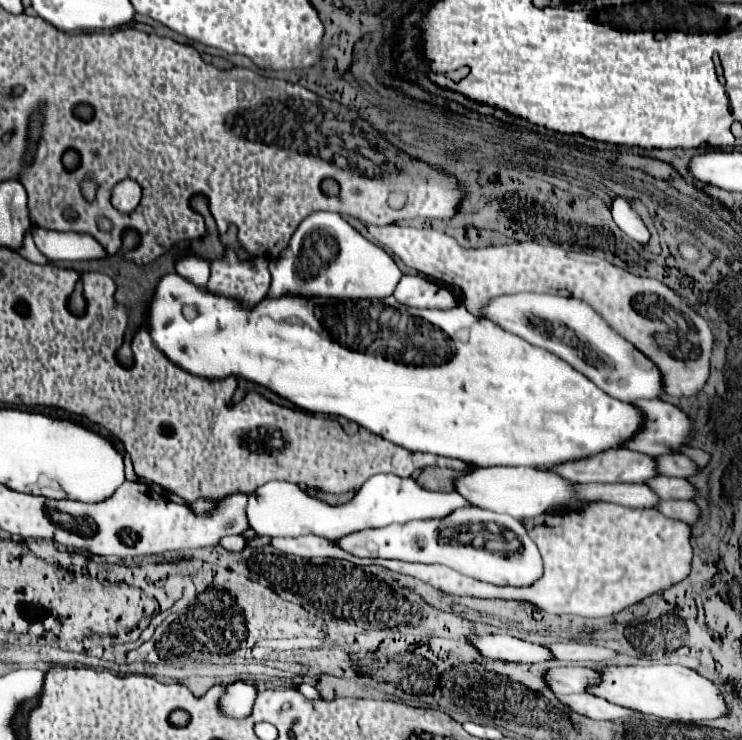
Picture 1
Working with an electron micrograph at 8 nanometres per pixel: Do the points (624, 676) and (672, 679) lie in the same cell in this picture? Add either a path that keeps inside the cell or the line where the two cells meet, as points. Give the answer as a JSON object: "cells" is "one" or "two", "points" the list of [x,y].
{"cells":"one","points":[[648,680]]}

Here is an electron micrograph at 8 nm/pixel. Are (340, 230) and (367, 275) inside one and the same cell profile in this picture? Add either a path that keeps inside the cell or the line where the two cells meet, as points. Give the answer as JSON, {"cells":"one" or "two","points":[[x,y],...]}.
{"cells":"one","points":[[360,252]]}

